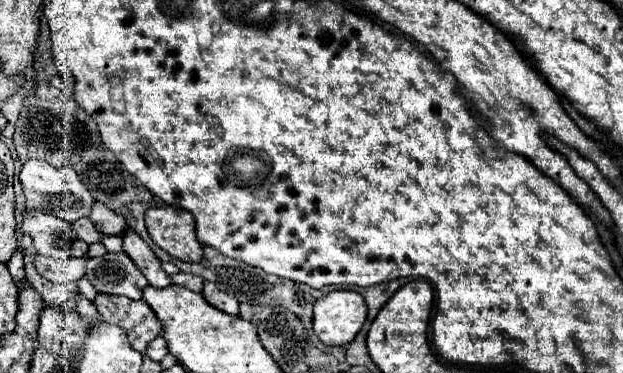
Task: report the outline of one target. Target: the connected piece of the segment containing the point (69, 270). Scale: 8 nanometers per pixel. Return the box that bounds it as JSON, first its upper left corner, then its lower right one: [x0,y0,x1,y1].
[35,256,87,284]

